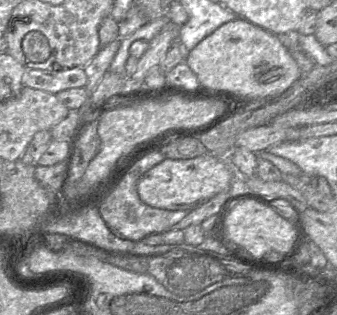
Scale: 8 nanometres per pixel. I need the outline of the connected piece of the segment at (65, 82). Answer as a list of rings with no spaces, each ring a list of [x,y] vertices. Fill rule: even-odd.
[[[83,67],[53,70],[26,69],[22,83],[24,87],[57,94],[62,90],[85,87],[87,75]]]

